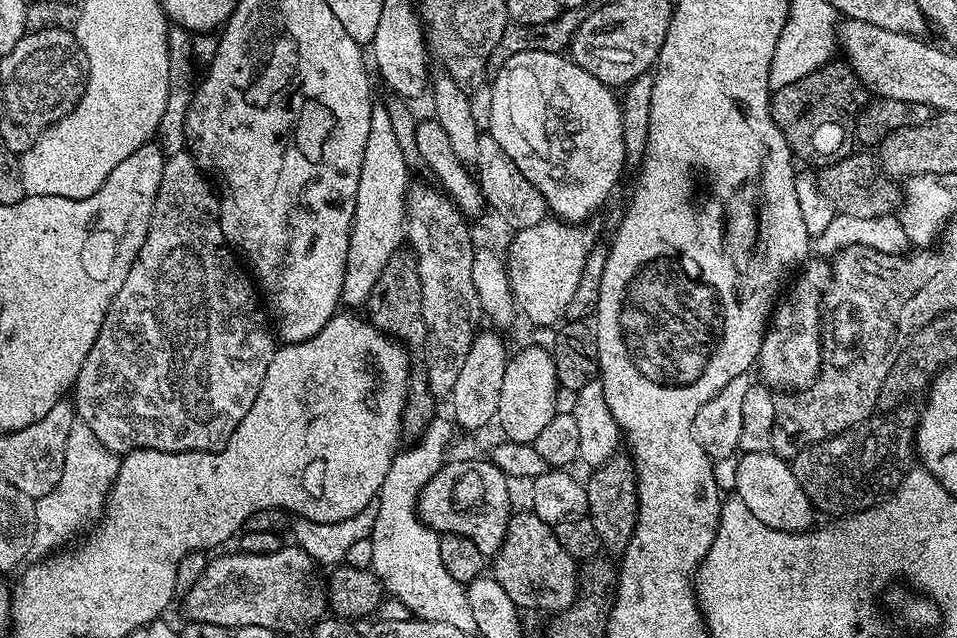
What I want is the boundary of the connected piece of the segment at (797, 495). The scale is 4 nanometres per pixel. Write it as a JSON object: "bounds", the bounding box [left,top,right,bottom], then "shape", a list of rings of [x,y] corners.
{"bounds":[735,452,814,532],"shape":[[[746,452],[736,464],[735,495],[746,502],[746,510],[754,514],[766,526],[780,532],[803,532],[813,527],[814,509],[806,498],[804,488],[794,478],[792,465],[785,457],[775,452]]]}

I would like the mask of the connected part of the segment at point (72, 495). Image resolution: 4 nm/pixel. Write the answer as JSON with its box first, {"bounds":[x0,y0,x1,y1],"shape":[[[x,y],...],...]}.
{"bounds":[32,418,121,558],"shape":[[[79,418],[70,426],[70,434],[66,438],[66,458],[62,462],[62,478],[58,478],[58,486],[50,490],[50,494],[36,500],[36,521],[34,522],[34,538],[32,552],[44,558],[55,553],[66,540],[75,534],[80,524],[88,519],[99,517],[103,511],[112,483],[120,469],[121,457],[112,452],[102,442],[86,422]]]}

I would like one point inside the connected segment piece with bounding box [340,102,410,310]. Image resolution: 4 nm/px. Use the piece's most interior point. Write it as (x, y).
(376, 231)

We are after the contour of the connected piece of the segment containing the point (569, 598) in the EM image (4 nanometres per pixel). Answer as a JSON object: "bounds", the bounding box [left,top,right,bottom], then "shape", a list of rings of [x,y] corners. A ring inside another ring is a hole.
{"bounds":[490,511,578,614],"shape":[[[531,511],[519,512],[508,518],[506,538],[490,564],[491,575],[496,577],[498,586],[510,594],[517,608],[533,608],[547,614],[561,612],[571,606],[578,595],[577,561],[562,548],[553,525],[542,522]]]}

